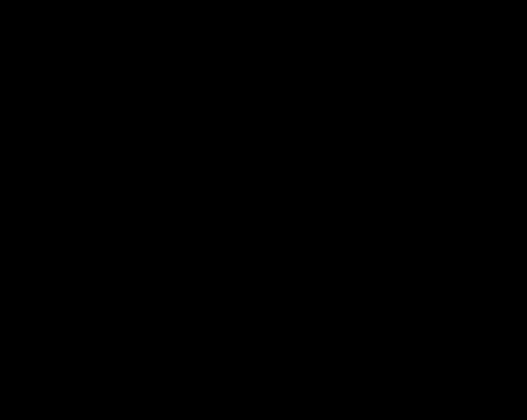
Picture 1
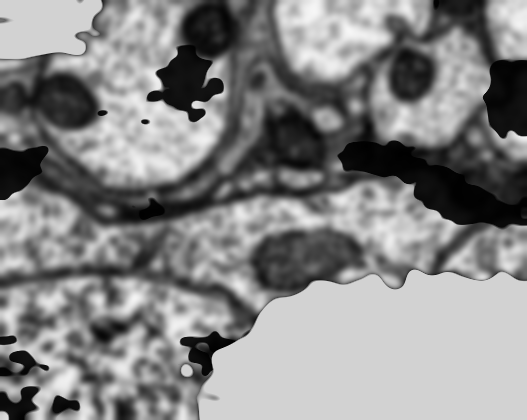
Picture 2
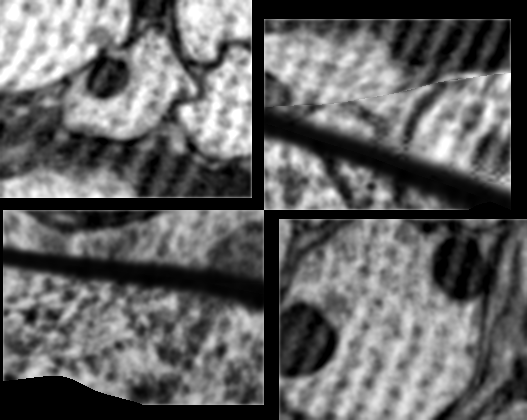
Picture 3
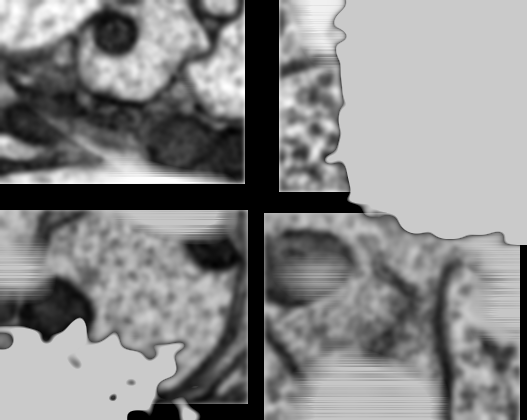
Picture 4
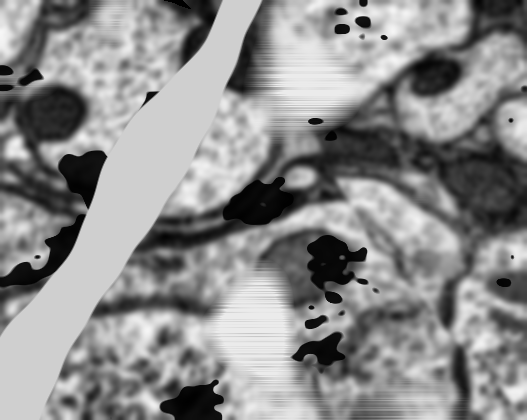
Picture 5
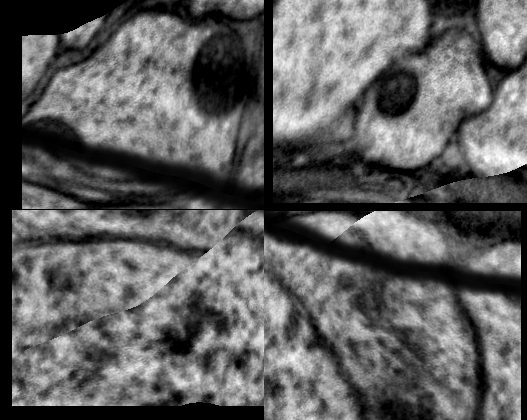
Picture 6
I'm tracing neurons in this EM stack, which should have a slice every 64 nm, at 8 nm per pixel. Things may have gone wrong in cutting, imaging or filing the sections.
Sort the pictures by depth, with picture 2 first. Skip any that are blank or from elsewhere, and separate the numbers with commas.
2, 3, 4, 6, 5

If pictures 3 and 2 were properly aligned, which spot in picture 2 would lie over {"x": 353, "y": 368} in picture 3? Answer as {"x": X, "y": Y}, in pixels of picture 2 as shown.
{"x": 116, "y": 128}

